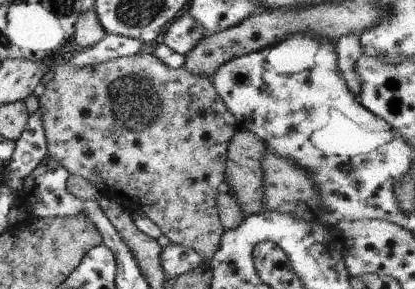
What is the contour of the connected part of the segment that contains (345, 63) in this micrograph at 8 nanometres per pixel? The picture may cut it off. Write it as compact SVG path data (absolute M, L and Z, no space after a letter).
M348 33L348 35L340 35L334 42L334 51L336 53L336 65L340 75L344 77L344 83L348 87L348 91L352 93L358 100L360 93L360 81L356 79L356 71L354 71L354 63L360 57L362 51L360 47L360 35L358 33Z

